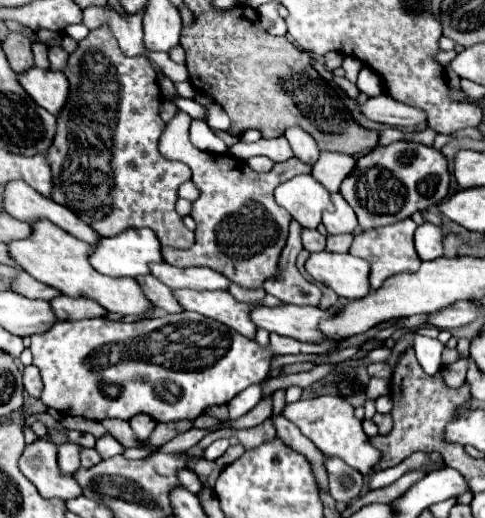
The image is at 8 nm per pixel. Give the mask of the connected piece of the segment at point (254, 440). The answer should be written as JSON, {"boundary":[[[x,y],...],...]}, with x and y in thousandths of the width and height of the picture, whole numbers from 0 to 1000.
{"boundary":[[[548,809],[540,820],[532,824],[520,824],[520,828],[487,828],[482,840],[495,847],[495,855],[507,863],[507,867],[520,867],[553,847],[565,847],[569,844],[569,828],[561,824],[561,813]]]}

